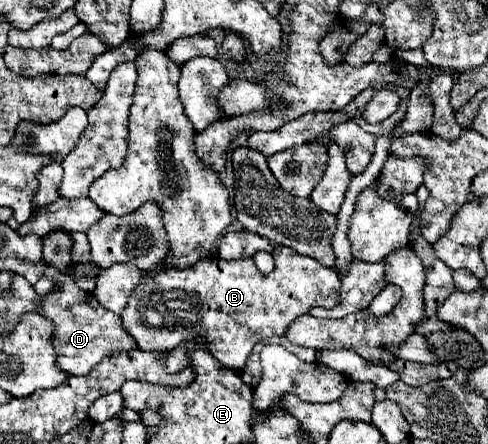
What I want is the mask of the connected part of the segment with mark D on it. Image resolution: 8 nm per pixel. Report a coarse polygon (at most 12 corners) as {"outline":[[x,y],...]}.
{"outline":[[45,265],[53,289],[37,313],[55,325],[56,364],[87,375],[137,347],[119,315],[69,273]]}

